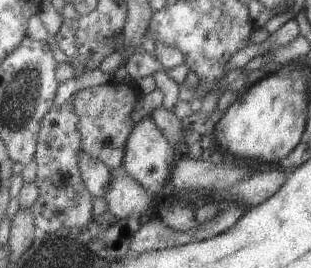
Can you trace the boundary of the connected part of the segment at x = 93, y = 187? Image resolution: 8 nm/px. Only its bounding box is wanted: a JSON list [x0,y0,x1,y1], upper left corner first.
[78,151,111,198]

